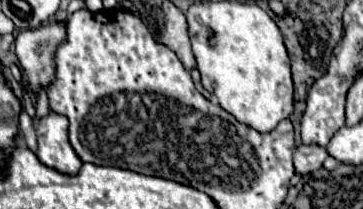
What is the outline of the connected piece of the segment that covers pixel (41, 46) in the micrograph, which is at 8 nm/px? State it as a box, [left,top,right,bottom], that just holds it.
[16,22,66,92]

